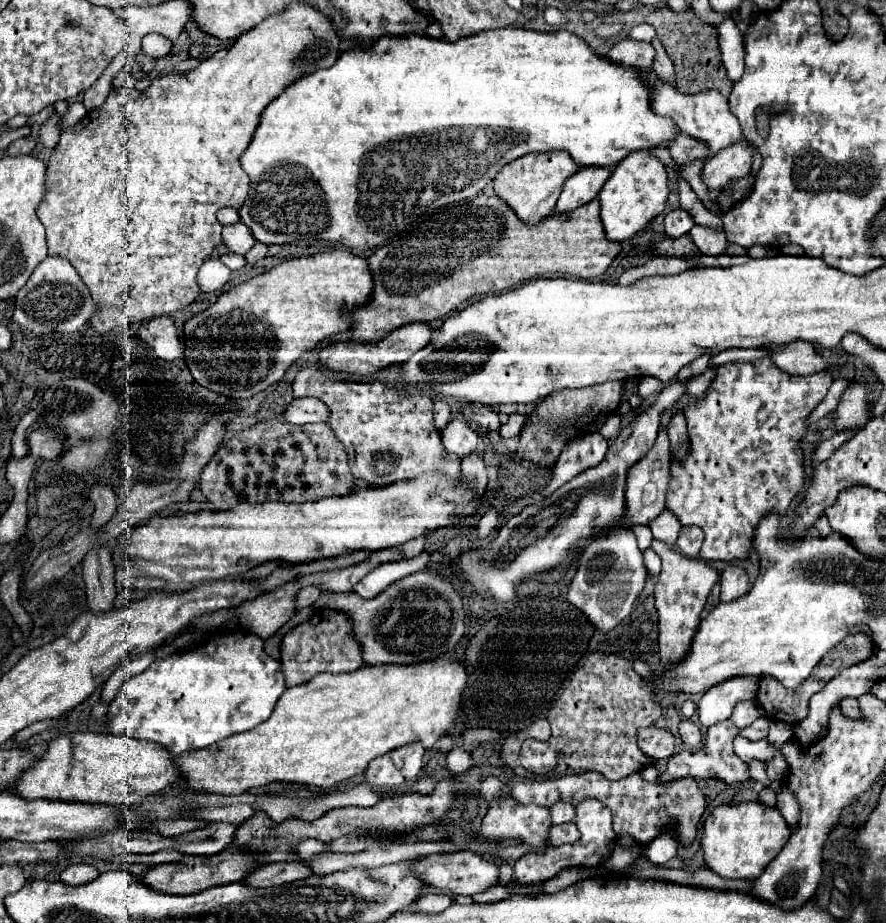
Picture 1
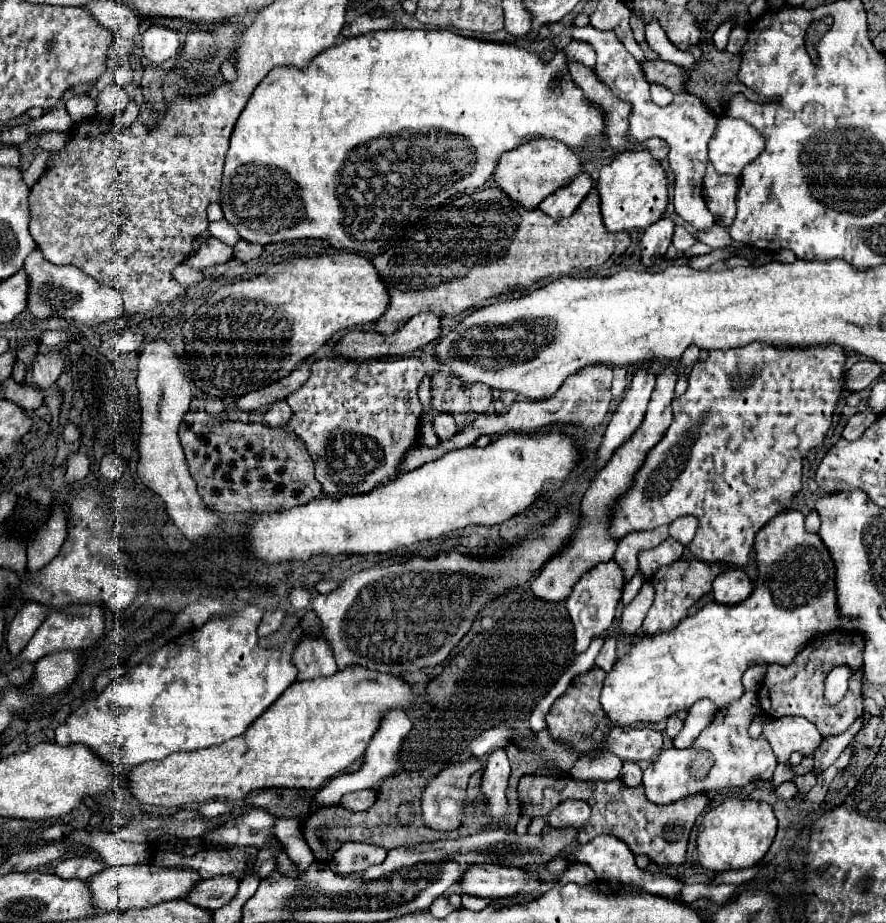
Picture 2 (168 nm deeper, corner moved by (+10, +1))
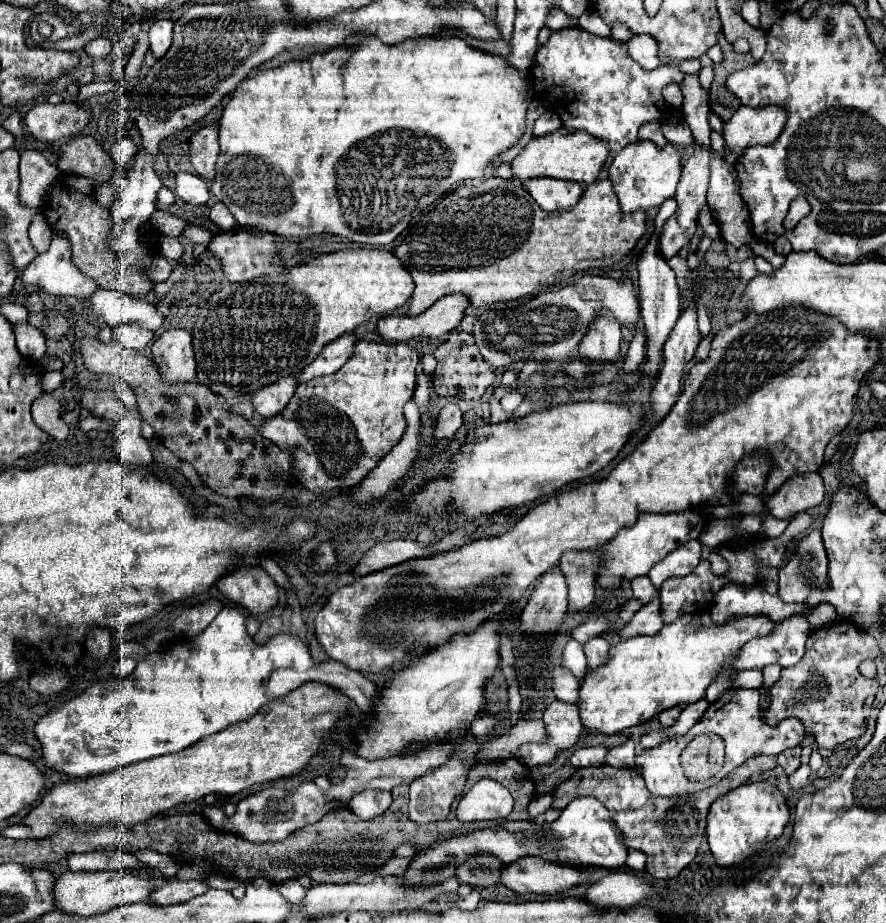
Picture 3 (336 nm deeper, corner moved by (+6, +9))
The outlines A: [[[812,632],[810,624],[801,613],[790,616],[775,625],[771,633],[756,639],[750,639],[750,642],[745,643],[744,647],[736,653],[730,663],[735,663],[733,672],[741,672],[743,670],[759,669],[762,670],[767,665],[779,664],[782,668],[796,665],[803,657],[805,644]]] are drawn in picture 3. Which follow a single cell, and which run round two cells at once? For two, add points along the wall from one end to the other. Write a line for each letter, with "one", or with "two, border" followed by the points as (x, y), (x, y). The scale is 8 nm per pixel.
A: one

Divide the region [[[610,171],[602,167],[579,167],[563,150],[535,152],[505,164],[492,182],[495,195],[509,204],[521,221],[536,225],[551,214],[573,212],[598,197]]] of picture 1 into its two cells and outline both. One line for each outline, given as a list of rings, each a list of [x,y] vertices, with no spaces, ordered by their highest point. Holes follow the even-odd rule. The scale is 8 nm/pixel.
[[[563,150],[526,154],[501,168],[497,177],[492,180],[494,193],[511,206],[521,221],[536,225],[556,213],[557,199],[563,189],[563,183],[579,168],[569,153]]]
[[[580,167],[563,183],[563,189],[557,199],[556,213],[573,212],[598,197],[599,191],[610,176],[610,171],[602,167]]]

